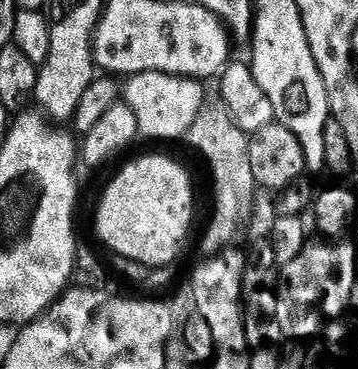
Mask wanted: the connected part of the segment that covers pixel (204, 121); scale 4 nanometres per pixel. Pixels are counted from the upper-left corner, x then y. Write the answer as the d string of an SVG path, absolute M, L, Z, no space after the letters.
M219 90L205 92L202 106L198 114L194 115L194 123L190 123L186 138L186 144L197 149L208 160L208 169L212 172L212 218L200 241L204 255L215 255L233 248L248 225L248 216L252 213L252 204L258 194L254 170L250 168L248 139L249 134L244 133L242 127L234 123L234 119L230 119L226 101L222 99Z

